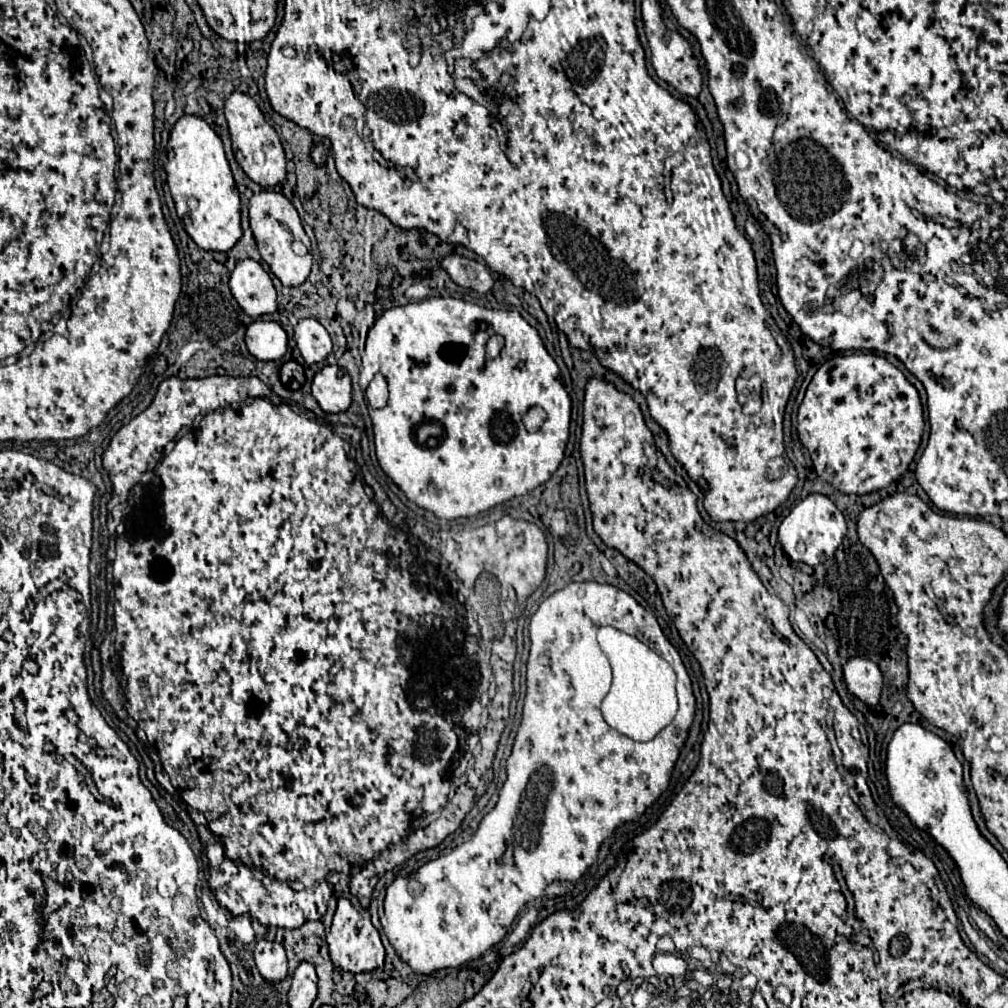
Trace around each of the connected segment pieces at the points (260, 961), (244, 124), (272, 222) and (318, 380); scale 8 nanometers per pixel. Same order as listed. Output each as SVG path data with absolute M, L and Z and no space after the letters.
M259 940L255 948L255 964L261 976L269 982L279 982L287 976L287 958L285 950L277 942Z
M233 92L225 102L225 118L229 124L229 134L233 142L233 150L241 156L237 158L237 164L243 168L243 172L261 188L273 188L279 182L285 180L285 154L283 146L279 142L277 132L265 122L259 106L253 102L251 96Z
M261 190L249 200L249 220L251 220L251 230L257 242L257 250L263 262L269 266L269 270L281 280L283 286L301 286L311 272L311 254L297 256L293 252L293 246L291 246L293 238L301 238L301 242L305 242L309 248L309 238L301 226L295 206L279 192Z
M325 366L315 374L311 392L323 412L345 412L351 404L351 378L339 366Z

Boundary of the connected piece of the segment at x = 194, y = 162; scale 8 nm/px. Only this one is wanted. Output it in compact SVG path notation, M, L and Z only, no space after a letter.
M181 116L167 144L167 184L185 232L203 250L227 252L242 237L241 202L221 138L197 116Z

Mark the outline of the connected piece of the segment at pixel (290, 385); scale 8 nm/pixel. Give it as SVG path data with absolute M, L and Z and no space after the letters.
M289 360L281 366L281 382L287 390L297 390L303 386L305 382L305 374L303 374L303 366L297 364L295 360Z

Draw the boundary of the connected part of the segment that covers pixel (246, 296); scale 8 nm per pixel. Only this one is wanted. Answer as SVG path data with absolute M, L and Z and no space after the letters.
M243 260L229 278L231 294L249 316L273 314L277 310L277 294L269 274L255 260Z

